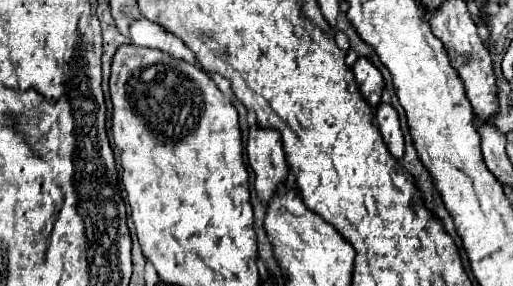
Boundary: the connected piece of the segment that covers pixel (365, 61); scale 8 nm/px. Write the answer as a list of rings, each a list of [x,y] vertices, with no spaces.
[[[358,57],[352,71],[356,75],[356,81],[360,85],[362,95],[366,97],[366,101],[370,101],[372,107],[376,107],[380,103],[380,95],[384,91],[382,73],[376,69],[376,65],[368,57]]]

